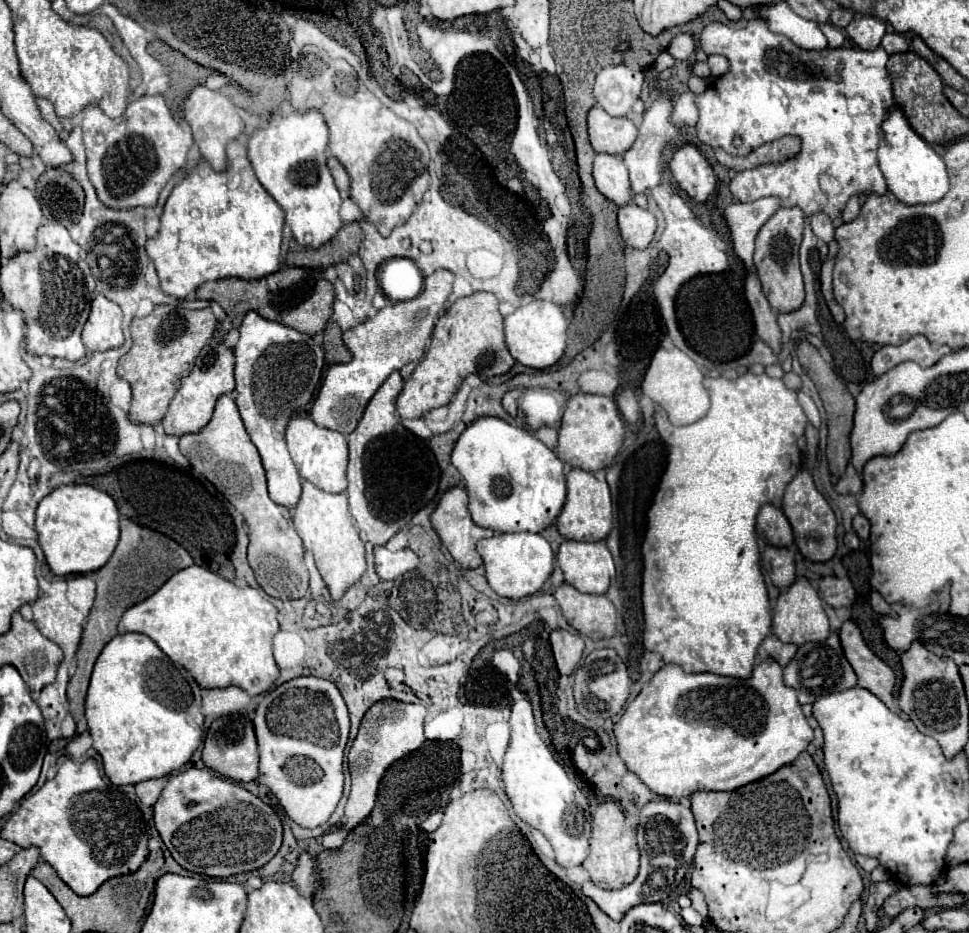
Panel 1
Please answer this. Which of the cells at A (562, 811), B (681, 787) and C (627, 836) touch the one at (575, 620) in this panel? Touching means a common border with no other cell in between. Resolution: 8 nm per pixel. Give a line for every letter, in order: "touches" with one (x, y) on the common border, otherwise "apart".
A: apart
B: apart
C: apart

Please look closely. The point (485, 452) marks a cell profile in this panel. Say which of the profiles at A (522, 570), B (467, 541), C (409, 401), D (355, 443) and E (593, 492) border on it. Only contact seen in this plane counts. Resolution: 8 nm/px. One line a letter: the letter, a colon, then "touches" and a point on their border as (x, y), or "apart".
A: touches (519, 531)
B: touches (470, 514)
C: apart
D: apart
E: touches (564, 500)

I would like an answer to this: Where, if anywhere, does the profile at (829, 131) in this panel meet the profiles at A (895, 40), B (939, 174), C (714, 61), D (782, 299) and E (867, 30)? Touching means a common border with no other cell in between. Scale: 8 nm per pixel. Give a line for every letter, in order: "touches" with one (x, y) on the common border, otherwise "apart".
A: touches (884, 50)
B: touches (878, 146)
C: touches (728, 64)
D: touches (796, 206)
E: touches (866, 49)

